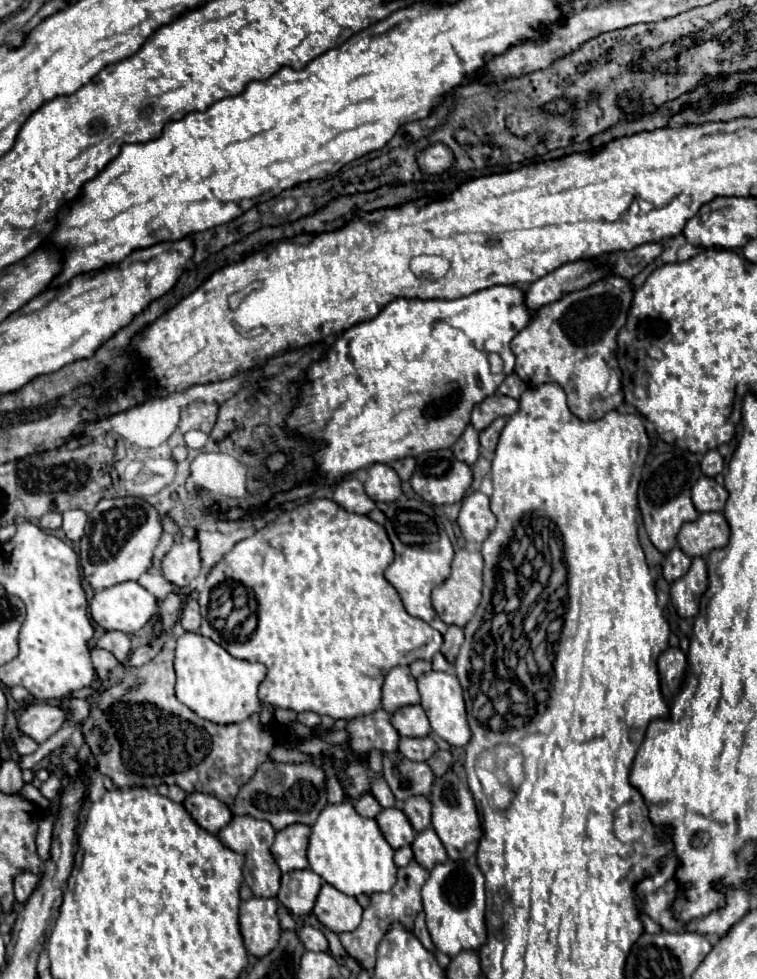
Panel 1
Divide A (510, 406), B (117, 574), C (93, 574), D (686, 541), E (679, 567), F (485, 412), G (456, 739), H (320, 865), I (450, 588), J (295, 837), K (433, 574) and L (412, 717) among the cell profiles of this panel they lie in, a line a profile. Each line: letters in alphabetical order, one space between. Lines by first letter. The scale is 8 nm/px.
A F
B C
D
E
G
H
I
J
K
L

